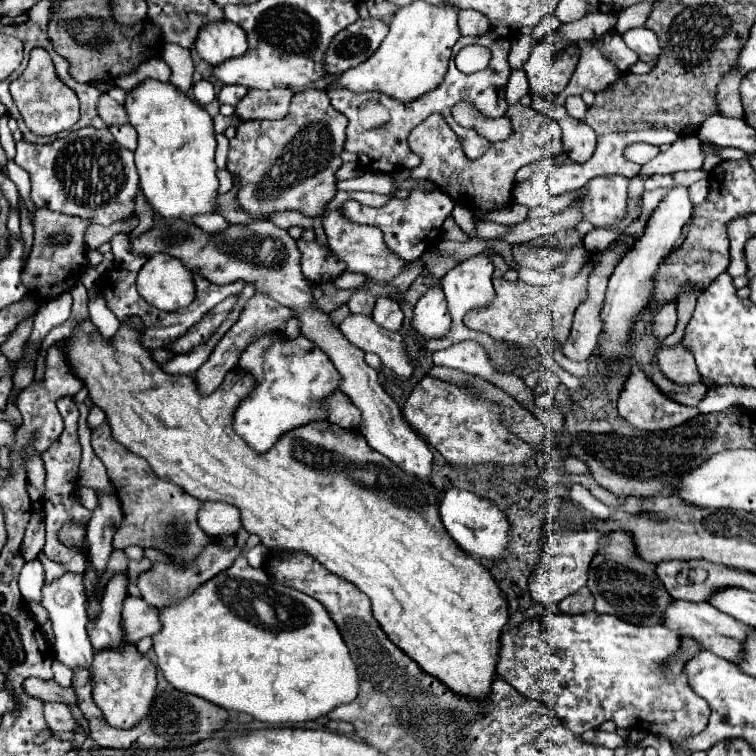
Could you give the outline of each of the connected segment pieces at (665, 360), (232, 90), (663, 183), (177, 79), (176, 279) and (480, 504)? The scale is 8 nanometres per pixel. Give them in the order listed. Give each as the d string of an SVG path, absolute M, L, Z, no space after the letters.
M680 340L674 346L664 346L664 344L658 346L656 366L674 384L688 386L688 384L698 384L702 380L696 360L692 352L684 346L684 340Z
M222 86L218 100L220 100L220 104L236 106L246 96L246 92L248 92L248 88L244 88L244 86Z
M654 174L646 178L646 190L656 190L656 188L672 188L674 180L668 174Z
M165 44L162 58L171 69L170 82L178 90L188 94L192 88L192 72L194 72L190 51L177 44Z
M154 254L140 268L136 278L140 296L166 312L186 308L194 300L194 280L190 270L174 256Z
M448 486L448 488L444 488L444 498L440 502L440 518L442 518L448 534L456 540L456 544L462 550L474 552L482 560L498 560L506 554L506 550L508 550L508 520L486 498L478 498L472 492L464 492L456 486Z

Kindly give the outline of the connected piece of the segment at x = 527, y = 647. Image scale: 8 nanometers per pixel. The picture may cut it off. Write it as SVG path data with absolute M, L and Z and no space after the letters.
M550 614L534 618L510 630L510 644L500 646L496 674L512 684L520 694L548 704L560 722L574 734L598 728L606 720L614 720L618 728L646 728L664 736L672 744L692 738L708 724L710 708L700 696L692 692L684 674L668 678L660 672L660 664L678 650L680 636L668 632L664 626L634 626L612 614Z

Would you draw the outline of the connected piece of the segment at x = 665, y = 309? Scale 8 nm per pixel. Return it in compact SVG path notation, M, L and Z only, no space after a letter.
M668 302L654 316L654 336L662 340L664 336L672 334L674 328L676 328L676 304Z

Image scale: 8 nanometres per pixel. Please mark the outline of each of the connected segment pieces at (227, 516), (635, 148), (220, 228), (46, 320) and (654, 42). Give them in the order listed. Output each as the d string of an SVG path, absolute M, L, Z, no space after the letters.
M206 500L202 502L202 508L198 512L198 524L206 534L218 538L218 536L236 534L242 528L242 518L236 506L226 502Z
M632 144L632 146L628 146L628 150L626 150L628 158L630 158L632 162L638 162L638 164L650 162L652 158L656 158L658 152L660 152L660 150L658 150L656 146L648 146L648 144Z
M208 214L208 216L196 216L196 226L204 232L224 232L230 224L220 214Z
M64 292L64 296L52 298L46 304L42 304L36 312L34 318L34 330L30 334L30 344L36 346L42 342L42 338L54 328L60 326L62 322L66 322L70 318L70 308L72 308L72 296L70 292Z
M632 28L626 34L622 34L626 46L634 50L638 56L660 56L662 48L658 44L658 36L648 28Z

